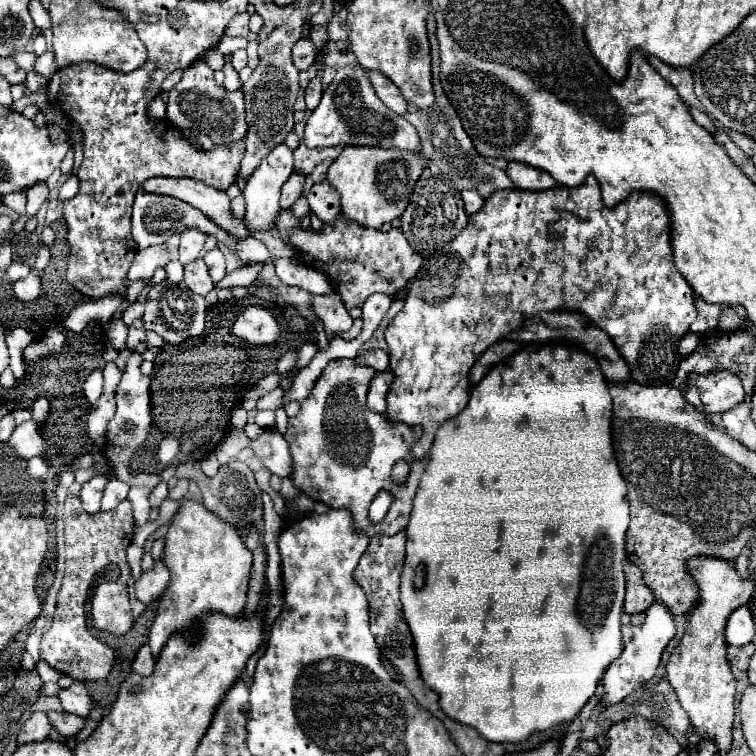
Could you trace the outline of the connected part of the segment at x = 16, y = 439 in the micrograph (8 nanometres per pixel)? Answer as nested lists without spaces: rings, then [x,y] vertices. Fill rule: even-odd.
[[[25,421],[25,423],[17,425],[15,433],[9,439],[9,445],[15,449],[15,453],[21,459],[41,457],[49,449],[47,442],[41,437],[41,433],[39,433],[35,421]]]

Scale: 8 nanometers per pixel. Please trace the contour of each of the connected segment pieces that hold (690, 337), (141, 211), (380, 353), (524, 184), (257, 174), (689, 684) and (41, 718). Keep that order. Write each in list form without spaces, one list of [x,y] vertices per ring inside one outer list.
[[[687,333],[687,335],[679,341],[679,354],[684,358],[688,357],[693,351],[695,351],[697,345],[699,345],[699,337],[697,337],[695,333]]]
[[[139,189],[135,193],[131,225],[133,225],[133,239],[135,239],[139,249],[145,249],[145,247],[151,247],[151,245],[161,245],[169,237],[173,237],[175,233],[181,233],[187,225],[195,225],[197,229],[203,229],[203,233],[215,235],[217,241],[225,241],[227,239],[227,235],[209,217],[203,217],[203,213],[199,213],[199,209],[195,209],[195,207],[175,199],[175,197],[155,195],[155,193],[147,193],[143,189]]]
[[[371,349],[362,355],[357,355],[355,361],[359,361],[359,365],[369,366],[377,371],[389,369],[389,355],[381,349]]]
[[[511,161],[507,165],[507,175],[517,189],[543,191],[543,189],[551,189],[557,185],[557,181],[551,175],[547,175],[545,171],[525,165],[525,163],[517,163],[517,161]]]
[[[281,143],[277,145],[267,157],[263,157],[261,165],[253,171],[253,175],[247,179],[245,189],[243,189],[243,197],[247,203],[247,211],[245,211],[245,221],[249,225],[253,225],[255,229],[269,229],[275,225],[277,221],[277,213],[279,213],[279,195],[281,195],[281,187],[283,183],[289,179],[289,175],[293,173],[293,151]]]
[[[691,557],[687,561],[687,569],[699,587],[699,601],[691,613],[687,613],[685,635],[667,663],[667,679],[695,731],[701,737],[713,737],[717,741],[717,749],[727,749],[727,745],[731,745],[731,725],[735,715],[735,677],[727,661],[725,625],[729,615],[749,601],[755,585],[749,579],[741,579],[735,569],[735,561],[727,559]]]
[[[33,713],[21,727],[17,743],[25,745],[31,741],[43,741],[49,737],[51,731],[51,721],[47,717],[47,713]]]

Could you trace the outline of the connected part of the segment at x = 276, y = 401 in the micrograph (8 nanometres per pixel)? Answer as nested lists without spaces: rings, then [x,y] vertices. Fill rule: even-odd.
[[[278,387],[260,398],[256,403],[257,410],[276,410],[281,407],[284,391]]]

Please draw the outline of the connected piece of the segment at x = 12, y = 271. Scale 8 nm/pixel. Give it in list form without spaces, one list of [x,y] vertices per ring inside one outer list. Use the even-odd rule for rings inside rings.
[[[13,261],[13,263],[7,267],[7,277],[9,277],[9,279],[21,279],[21,277],[27,277],[29,271],[31,271],[31,269],[29,269],[25,263],[15,263],[15,261]]]

